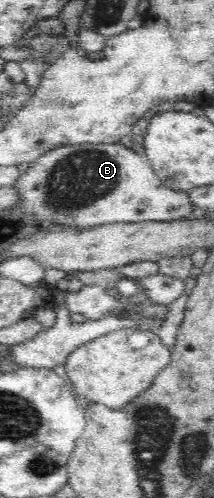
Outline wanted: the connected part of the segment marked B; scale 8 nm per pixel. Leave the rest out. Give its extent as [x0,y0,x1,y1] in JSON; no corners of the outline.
[16,142,195,227]

